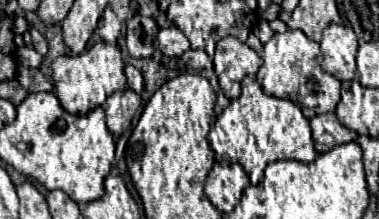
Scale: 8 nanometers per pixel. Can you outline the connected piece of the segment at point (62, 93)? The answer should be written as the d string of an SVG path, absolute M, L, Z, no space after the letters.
M99 40L89 50L77 54L77 56L59 56L57 60L53 60L51 70L53 70L55 94L67 112L87 114L95 106L103 104L107 96L125 88L123 68L125 68L125 62L121 58L121 50L113 44Z

